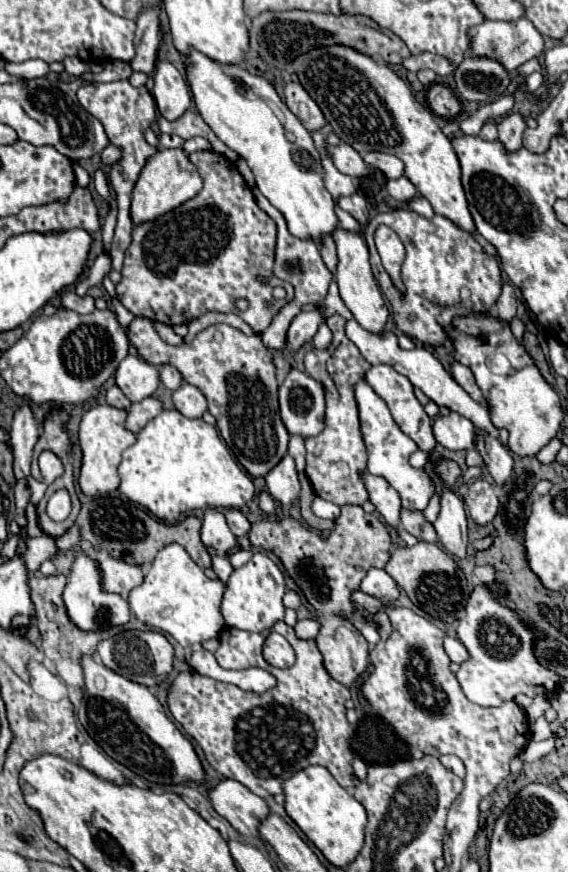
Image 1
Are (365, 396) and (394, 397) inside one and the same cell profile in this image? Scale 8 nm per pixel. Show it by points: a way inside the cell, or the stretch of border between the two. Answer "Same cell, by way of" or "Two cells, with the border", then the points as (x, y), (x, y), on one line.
Two cells, with the border (365, 379), (372, 387), (372, 390), (386, 402), (392, 413), (392, 418), (400, 426), (400, 430), (410, 436), (416, 442), (419, 449)

